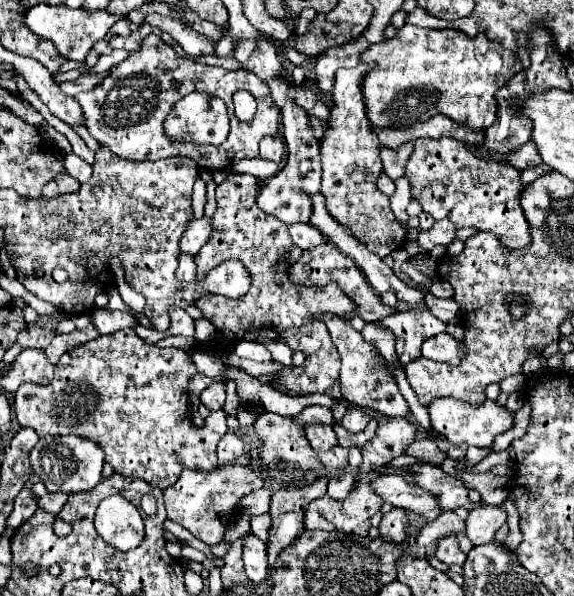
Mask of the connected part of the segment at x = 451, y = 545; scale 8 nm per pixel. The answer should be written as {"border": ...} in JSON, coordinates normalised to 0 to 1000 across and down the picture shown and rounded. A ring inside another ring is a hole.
{"border":[[[779,898],[761,911],[761,928],[758,935],[779,948],[807,948],[810,945],[810,928],[796,914],[793,898]]]}

